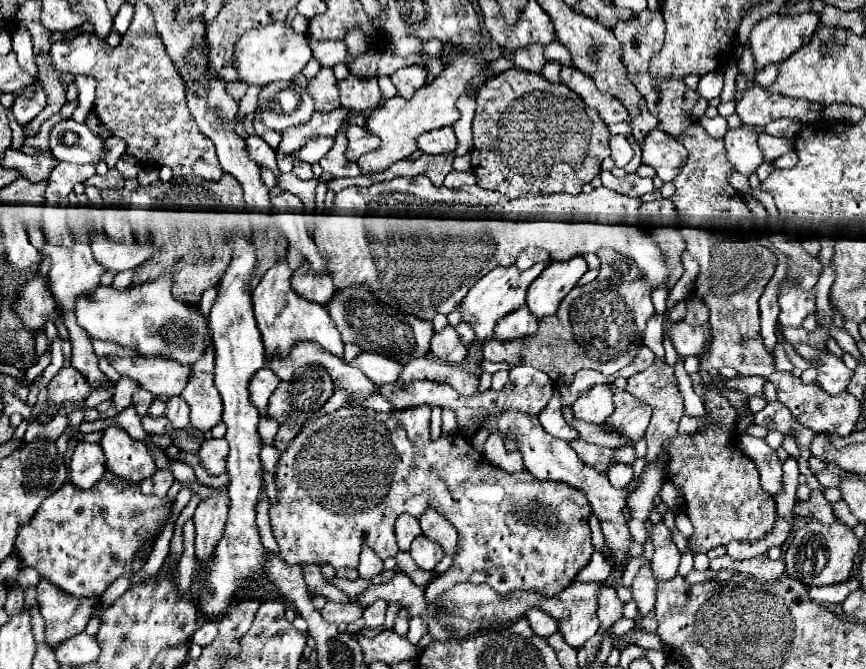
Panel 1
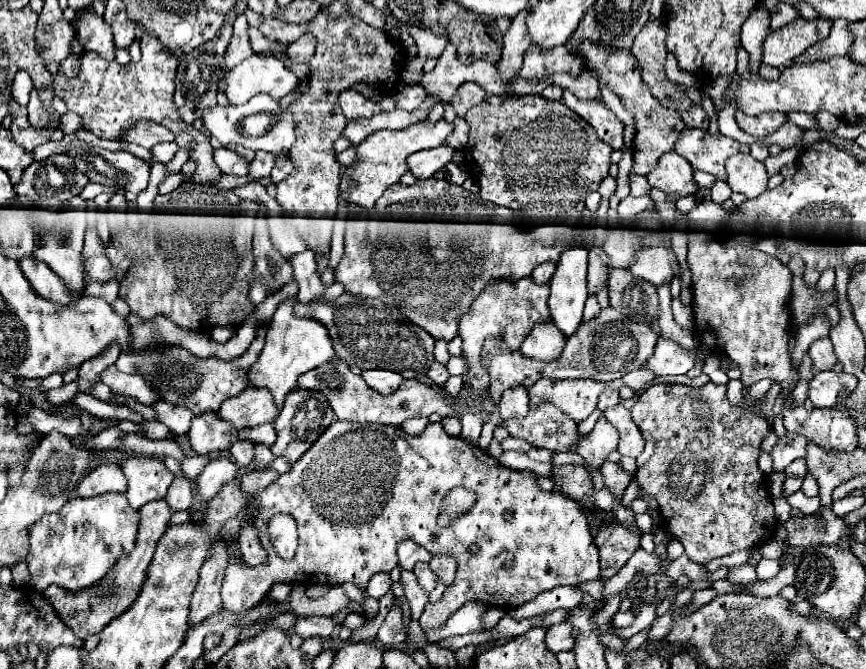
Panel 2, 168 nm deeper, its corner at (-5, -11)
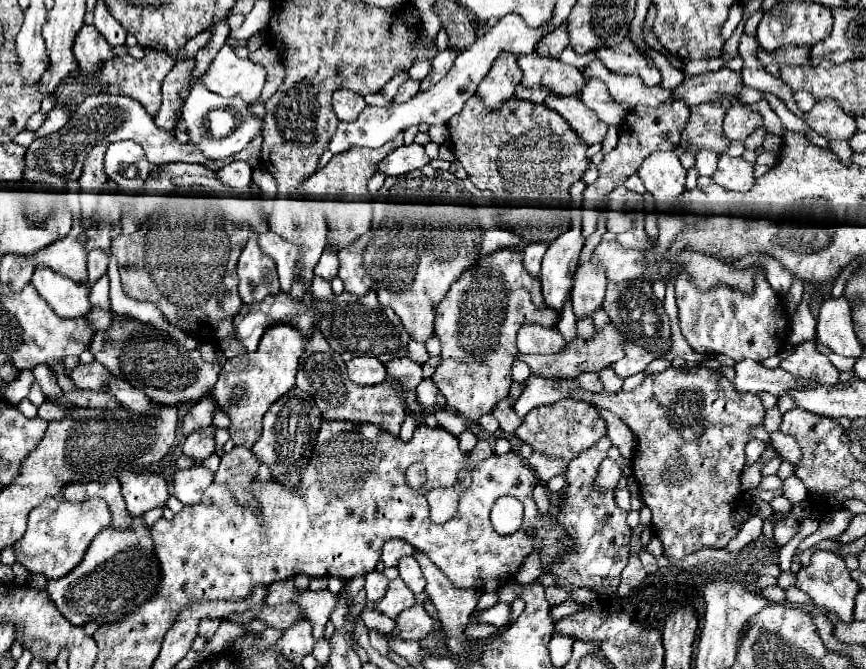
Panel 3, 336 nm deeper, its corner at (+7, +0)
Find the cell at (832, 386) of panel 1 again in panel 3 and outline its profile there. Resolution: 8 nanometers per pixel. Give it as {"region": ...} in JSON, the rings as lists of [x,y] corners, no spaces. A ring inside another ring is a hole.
{"region":[[[743,360],[735,364],[735,380],[733,386],[737,392],[769,392],[773,396],[783,396],[789,390],[799,390],[807,386],[817,386],[817,382],[795,382],[791,378],[791,372],[785,372],[783,368],[763,368],[755,360]]]}

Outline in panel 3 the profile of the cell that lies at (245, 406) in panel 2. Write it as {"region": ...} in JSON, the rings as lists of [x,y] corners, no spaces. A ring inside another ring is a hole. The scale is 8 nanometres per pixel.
{"region":[[[205,396],[201,398],[183,418],[183,434],[191,434],[197,428],[205,428],[211,424],[213,414],[219,410],[219,404],[215,402],[215,396]]]}

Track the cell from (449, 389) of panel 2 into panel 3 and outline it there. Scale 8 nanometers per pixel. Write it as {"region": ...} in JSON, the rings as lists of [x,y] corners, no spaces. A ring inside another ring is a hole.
{"region":[[[425,378],[421,380],[421,384],[415,388],[417,392],[417,400],[423,408],[433,408],[437,406],[437,394],[439,394],[439,388],[435,386],[435,382],[431,378]]]}

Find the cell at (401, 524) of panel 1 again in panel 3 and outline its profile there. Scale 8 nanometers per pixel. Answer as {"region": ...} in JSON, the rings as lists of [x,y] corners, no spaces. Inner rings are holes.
{"region":[[[391,538],[391,540],[387,540],[385,546],[383,546],[383,556],[381,556],[381,560],[383,560],[385,566],[397,566],[397,562],[399,562],[401,556],[405,556],[405,554],[411,556],[413,552],[415,552],[415,548],[413,548],[411,544],[407,544],[407,542],[399,540],[399,538]]]}

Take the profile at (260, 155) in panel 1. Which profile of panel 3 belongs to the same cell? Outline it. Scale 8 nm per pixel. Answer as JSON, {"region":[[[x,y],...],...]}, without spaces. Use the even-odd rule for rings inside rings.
{"region":[[[97,94],[87,96],[85,102],[81,102],[71,116],[71,120],[65,124],[65,132],[61,136],[61,130],[37,138],[25,154],[25,170],[23,170],[23,182],[31,190],[51,190],[61,192],[67,188],[67,180],[77,180],[83,168],[85,156],[91,152],[87,148],[95,146],[97,142],[117,142],[117,140],[135,140],[139,146],[143,146],[147,158],[151,164],[167,164],[167,162],[191,162],[191,164],[203,164],[207,166],[209,160],[203,158],[201,150],[195,150],[195,146],[181,144],[173,136],[173,132],[167,132],[163,128],[157,128],[153,124],[153,118],[145,112],[145,108],[129,98],[129,96],[113,96],[113,94]]]}

